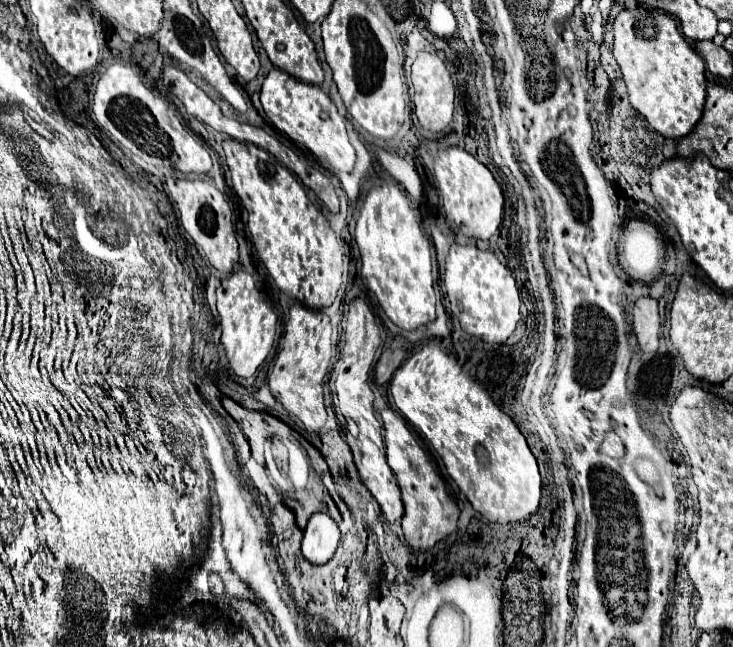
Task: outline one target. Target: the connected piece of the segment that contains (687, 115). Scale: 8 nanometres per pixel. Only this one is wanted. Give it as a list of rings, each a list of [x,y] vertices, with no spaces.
[[[637,7],[633,11],[623,9],[615,17],[613,33],[615,33],[613,57],[615,57],[617,65],[621,67],[623,79],[627,83],[631,107],[637,109],[647,119],[647,123],[667,139],[681,139],[687,133],[691,133],[703,115],[705,63],[699,57],[699,53],[683,39],[673,17],[669,17],[667,13],[655,11],[655,9],[645,9],[645,7]]]

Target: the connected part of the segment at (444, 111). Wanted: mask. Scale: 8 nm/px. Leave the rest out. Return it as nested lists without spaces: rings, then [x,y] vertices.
[[[421,51],[419,57],[413,63],[413,71],[411,71],[411,85],[413,85],[413,105],[415,105],[415,113],[421,121],[421,125],[427,131],[443,131],[451,119],[453,119],[453,109],[455,109],[455,85],[451,79],[451,73],[445,67],[445,61],[439,59],[435,53],[427,53]]]

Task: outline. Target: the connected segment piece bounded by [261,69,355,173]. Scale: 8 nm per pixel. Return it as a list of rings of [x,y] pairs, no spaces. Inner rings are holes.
[[[271,69],[261,87],[261,107],[279,131],[283,131],[291,141],[307,147],[323,165],[333,171],[353,171],[355,149],[347,137],[345,117],[339,115],[335,103],[321,91],[321,87],[297,81],[281,69]]]

